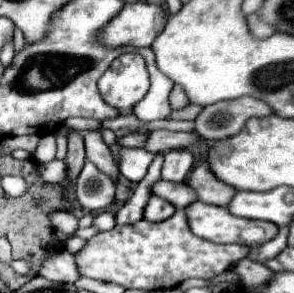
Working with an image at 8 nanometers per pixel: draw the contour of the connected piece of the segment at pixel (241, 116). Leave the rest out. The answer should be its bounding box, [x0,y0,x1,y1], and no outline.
[195,96,271,140]

